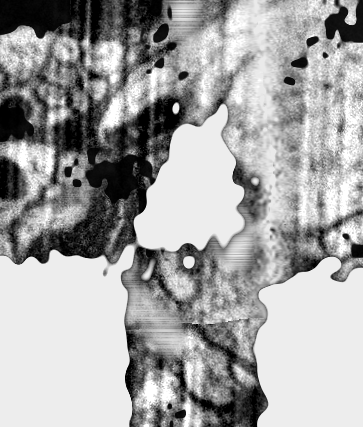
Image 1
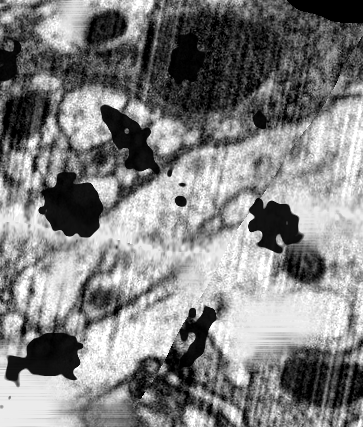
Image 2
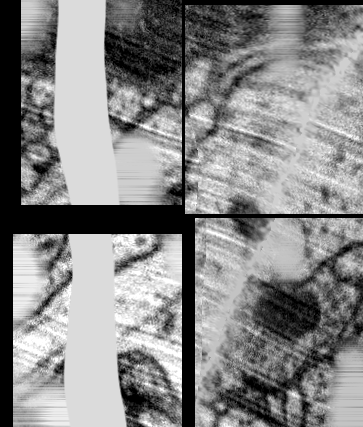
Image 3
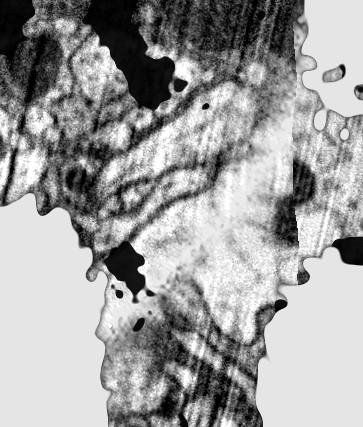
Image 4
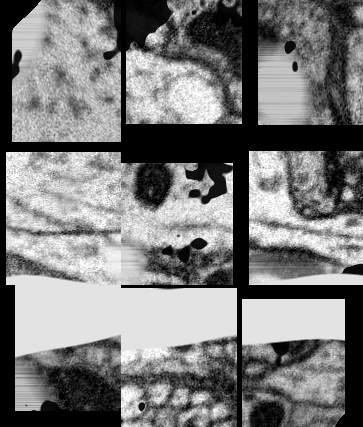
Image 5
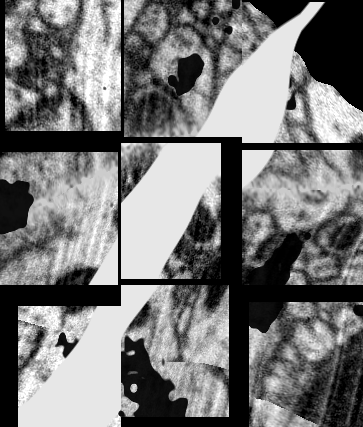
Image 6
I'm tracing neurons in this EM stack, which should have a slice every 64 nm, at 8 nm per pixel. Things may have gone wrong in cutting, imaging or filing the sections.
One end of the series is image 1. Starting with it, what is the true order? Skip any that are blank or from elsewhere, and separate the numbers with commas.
1, 6, 5, 2, 3, 4

